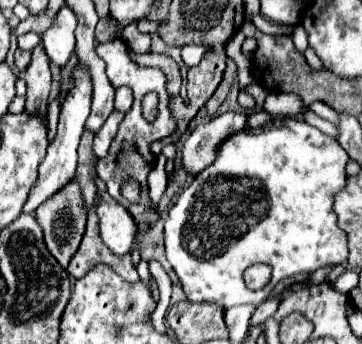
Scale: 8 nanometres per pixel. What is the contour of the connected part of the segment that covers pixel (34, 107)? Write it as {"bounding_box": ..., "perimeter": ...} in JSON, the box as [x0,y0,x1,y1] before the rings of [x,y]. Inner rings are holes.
{"bounding_box":[24,45,50,113],"perimeter":[[[36,45],[32,51],[32,61],[28,69],[24,71],[24,79],[28,83],[28,93],[26,93],[26,109],[28,113],[46,113],[48,105],[48,93],[50,93],[50,61],[48,55],[44,53],[42,45]]]}

